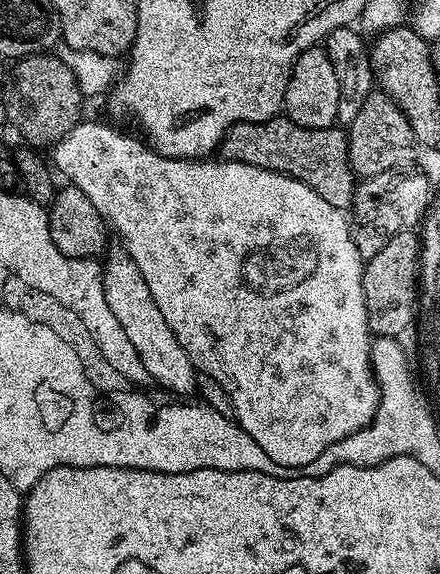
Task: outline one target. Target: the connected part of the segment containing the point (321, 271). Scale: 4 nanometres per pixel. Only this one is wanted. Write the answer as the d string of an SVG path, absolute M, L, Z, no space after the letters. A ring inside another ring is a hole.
M87 120L79 121L78 125L72 128L72 132L64 135L52 147L52 166L59 175L66 177L65 181L71 186L80 188L80 192L84 192L84 196L88 196L88 200L92 200L92 205L96 207L96 212L100 212L100 216L105 218L109 229L114 230L119 234L121 245L125 246L126 251L132 256L132 260L136 264L136 268L140 268L140 276L144 276L144 281L148 283L148 292L152 292L152 300L156 300L156 308L160 308L160 313L164 316L164 320L168 324L168 328L172 328L172 332L176 332L176 340L180 340L180 344L188 352L188 356L194 361L195 367L205 377L216 380L216 384L220 384L220 388L224 388L224 392L228 392L228 396L232 400L232 414L236 419L237 425L241 426L244 432L248 432L248 436L252 436L252 440L256 440L256 444L260 444L260 448L264 448L264 452L268 452L268 456L272 456L272 460L276 460L276 464L287 468L305 468L308 464L312 464L312 460L316 460L328 448L328 444L336 444L340 440L344 440L348 436L352 436L352 432L360 432L368 425L376 416L378 411L378 382L374 379L374 369L370 363L370 344L372 335L370 333L370 325L368 324L368 314L366 312L366 301L364 300L364 284L362 283L362 271L364 269L364 261L360 256L357 244L354 241L354 231L351 230L348 219L341 215L336 208L332 208L332 204L328 204L328 200L324 200L324 196L320 196L312 188L308 188L308 184L304 184L300 180L296 180L291 174L281 174L280 172L272 172L268 168L260 168L252 164L244 164L243 162L227 162L225 160L217 160L218 162L210 162L214 160L191 160L189 158L166 158L159 154L157 150L151 148L141 137L133 138L130 134L121 134L118 130L113 130L110 126L105 126L102 122L86 122Z

